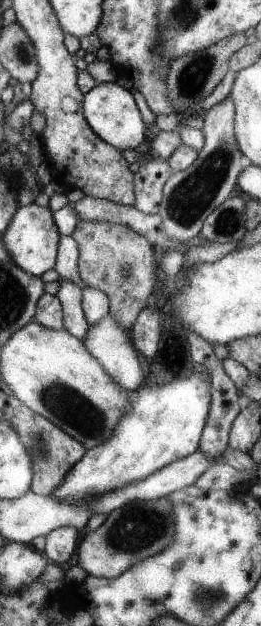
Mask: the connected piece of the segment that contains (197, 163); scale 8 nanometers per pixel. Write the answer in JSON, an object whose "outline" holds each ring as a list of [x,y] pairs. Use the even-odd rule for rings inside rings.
{"outline":[[[227,97],[212,106],[202,116],[203,145],[197,152],[196,160],[187,169],[174,172],[162,189],[160,217],[162,231],[168,239],[186,242],[198,235],[204,219],[222,201],[237,192],[236,179],[244,166],[243,155],[238,149],[233,133],[234,107]]]}

